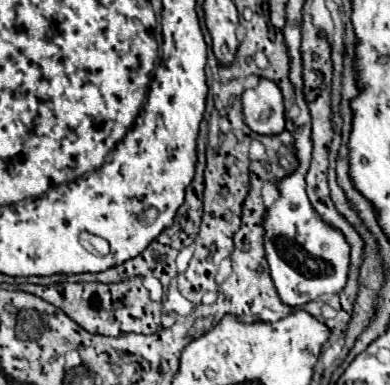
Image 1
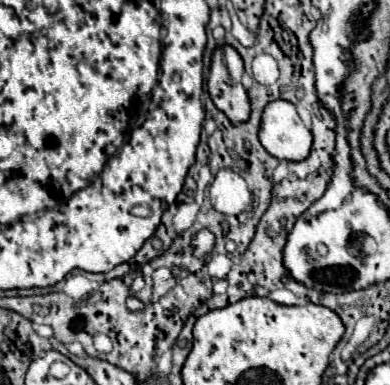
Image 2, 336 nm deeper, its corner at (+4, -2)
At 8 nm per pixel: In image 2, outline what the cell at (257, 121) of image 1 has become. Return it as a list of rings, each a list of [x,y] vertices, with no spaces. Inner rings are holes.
[[[275,100],[265,106],[259,140],[271,156],[289,162],[305,160],[313,144],[311,130],[287,100]]]

